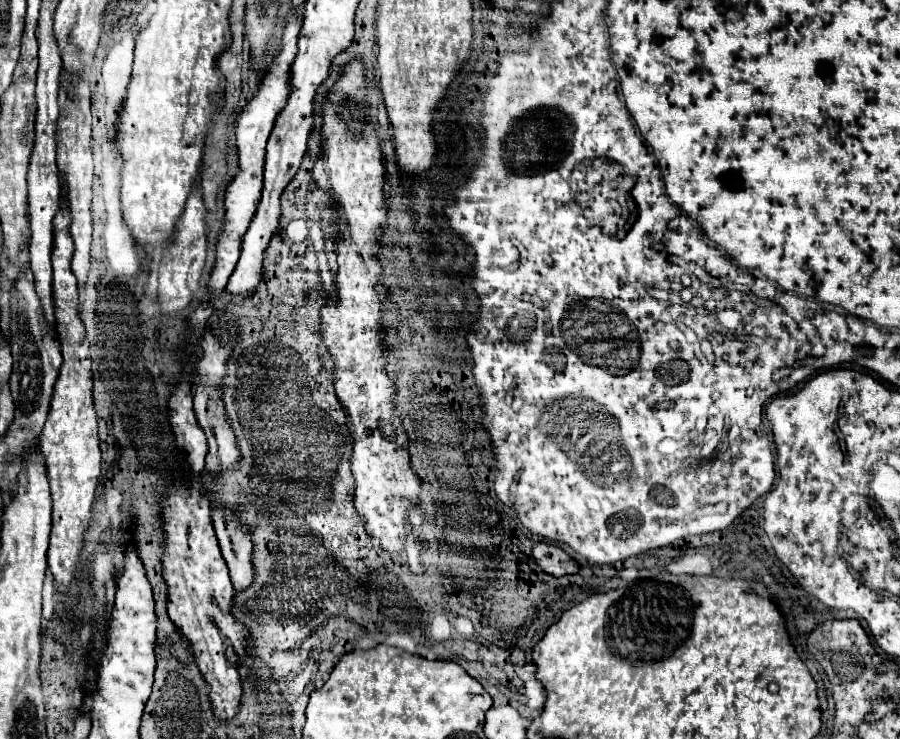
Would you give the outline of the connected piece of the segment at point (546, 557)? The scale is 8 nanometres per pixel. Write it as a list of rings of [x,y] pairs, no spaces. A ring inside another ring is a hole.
[[[540,542],[534,546],[532,556],[536,558],[538,566],[552,574],[552,576],[566,576],[566,574],[576,574],[580,570],[580,564],[568,556],[560,546],[552,546],[546,542]]]

